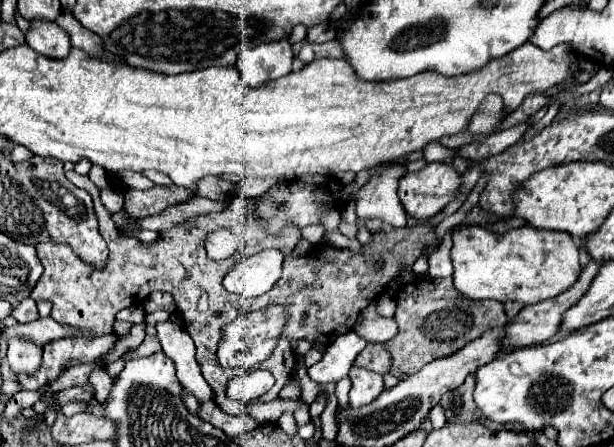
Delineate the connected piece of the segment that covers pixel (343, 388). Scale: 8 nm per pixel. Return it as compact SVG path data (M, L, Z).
M345 377L345 379L341 379L336 383L335 396L340 409L348 406L349 389L351 389L351 379L349 379L349 377Z

